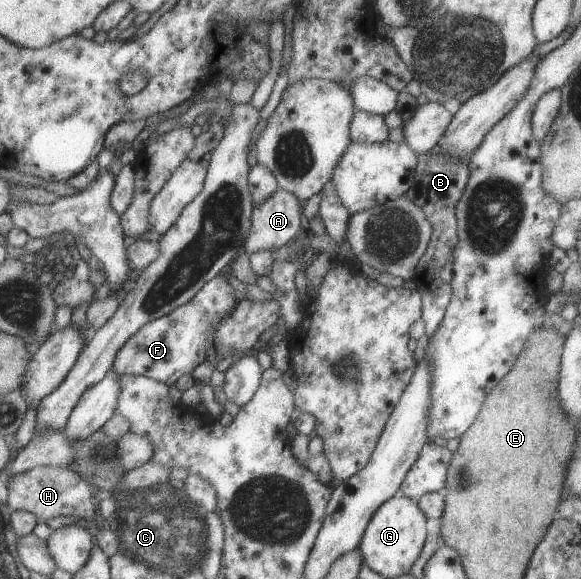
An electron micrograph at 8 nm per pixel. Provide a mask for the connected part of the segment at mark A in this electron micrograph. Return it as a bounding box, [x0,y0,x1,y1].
[245,187,303,253]

